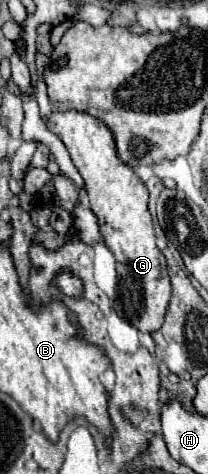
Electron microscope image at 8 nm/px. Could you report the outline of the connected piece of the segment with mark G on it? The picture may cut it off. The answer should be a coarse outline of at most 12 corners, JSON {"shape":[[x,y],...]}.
{"shape":[[79,111],[45,125],[85,179],[117,259],[125,317],[163,325],[171,283],[149,191],[111,129]]}

